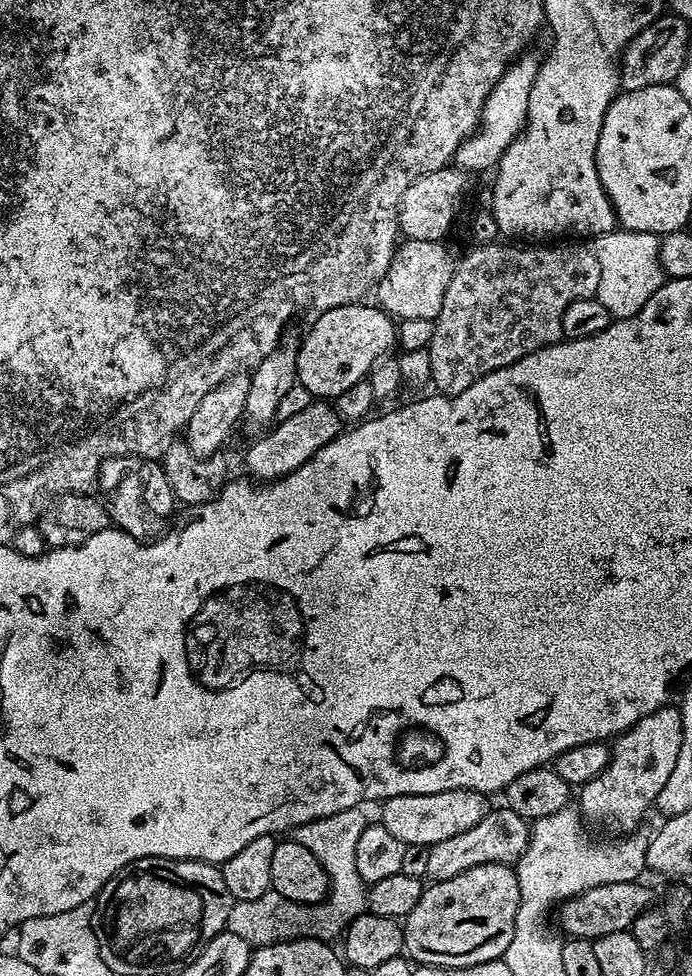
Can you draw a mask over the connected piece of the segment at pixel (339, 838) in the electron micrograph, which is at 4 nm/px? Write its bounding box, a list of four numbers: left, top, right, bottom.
[227,807,370,946]

